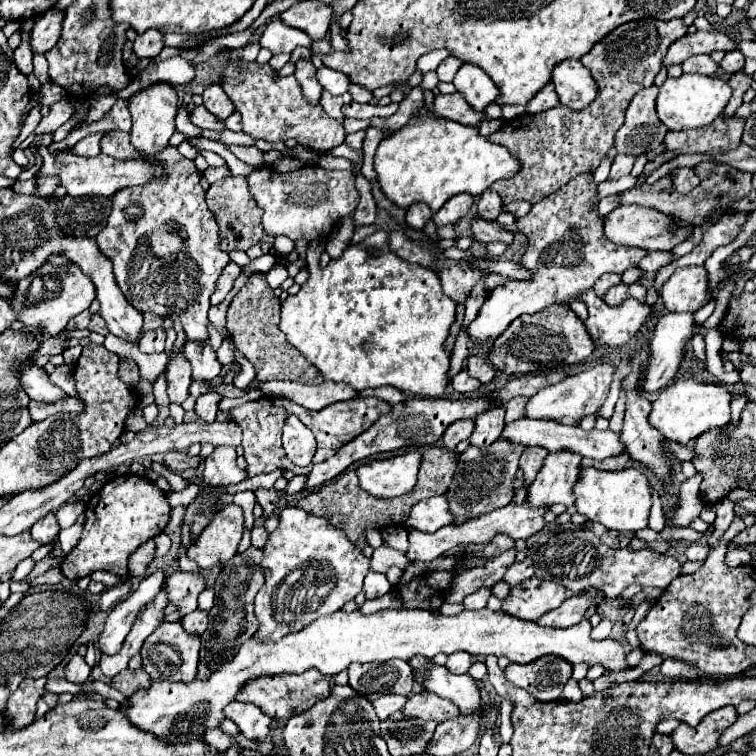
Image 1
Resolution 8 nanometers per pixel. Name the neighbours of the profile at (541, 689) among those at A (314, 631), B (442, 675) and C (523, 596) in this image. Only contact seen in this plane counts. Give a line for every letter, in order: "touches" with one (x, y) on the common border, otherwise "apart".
A: touches (542, 657)
B: apart
C: apart

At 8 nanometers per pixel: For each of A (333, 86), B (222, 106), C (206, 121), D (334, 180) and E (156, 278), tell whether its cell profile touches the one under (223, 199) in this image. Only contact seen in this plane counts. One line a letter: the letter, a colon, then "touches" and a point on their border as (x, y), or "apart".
A: apart
B: apart
C: apart
D: touches (256, 204)
E: touches (217, 224)

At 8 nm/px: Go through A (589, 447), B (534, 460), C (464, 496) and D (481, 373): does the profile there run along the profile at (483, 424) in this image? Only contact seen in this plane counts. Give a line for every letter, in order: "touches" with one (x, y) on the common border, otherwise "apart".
A: touches (501, 431)
B: apart
C: touches (485, 446)
D: apart

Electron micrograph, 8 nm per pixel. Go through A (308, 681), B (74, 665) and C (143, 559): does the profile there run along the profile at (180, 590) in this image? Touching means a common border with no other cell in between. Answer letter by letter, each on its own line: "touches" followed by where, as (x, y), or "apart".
A: apart
B: apart
C: apart

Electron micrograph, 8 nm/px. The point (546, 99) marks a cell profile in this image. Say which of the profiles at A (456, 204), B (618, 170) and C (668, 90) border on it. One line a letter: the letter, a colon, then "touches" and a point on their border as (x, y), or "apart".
A: apart
B: apart
C: apart

